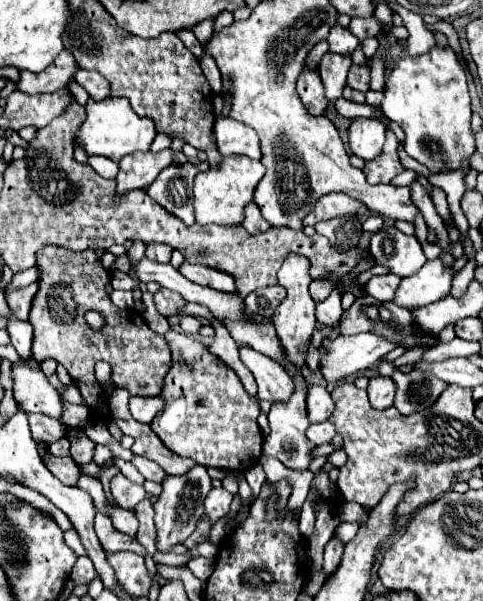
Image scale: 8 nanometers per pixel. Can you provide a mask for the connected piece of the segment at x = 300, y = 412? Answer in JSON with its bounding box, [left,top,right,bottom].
[263,363,317,471]

